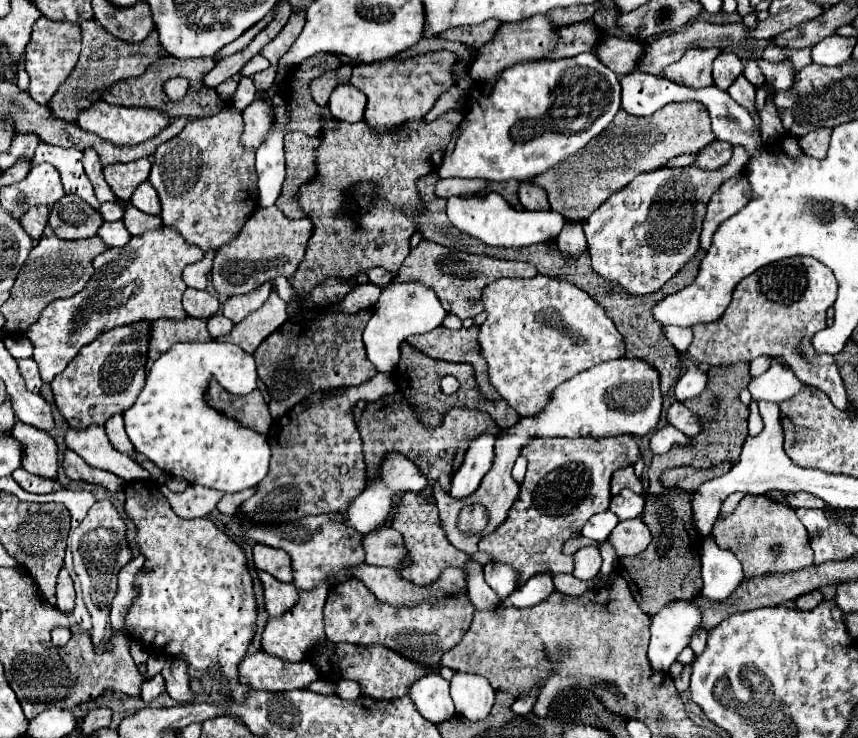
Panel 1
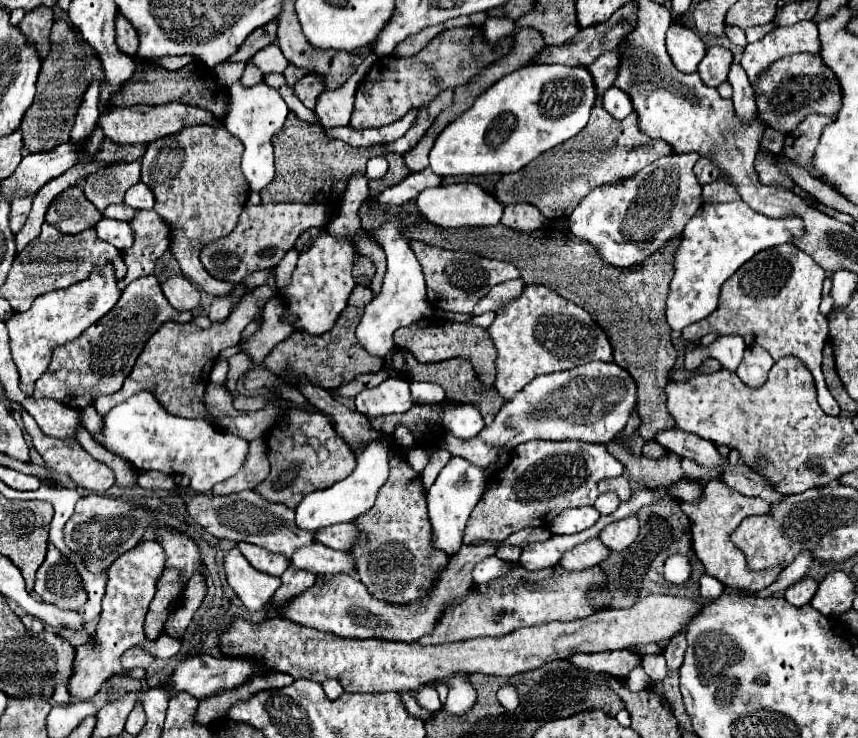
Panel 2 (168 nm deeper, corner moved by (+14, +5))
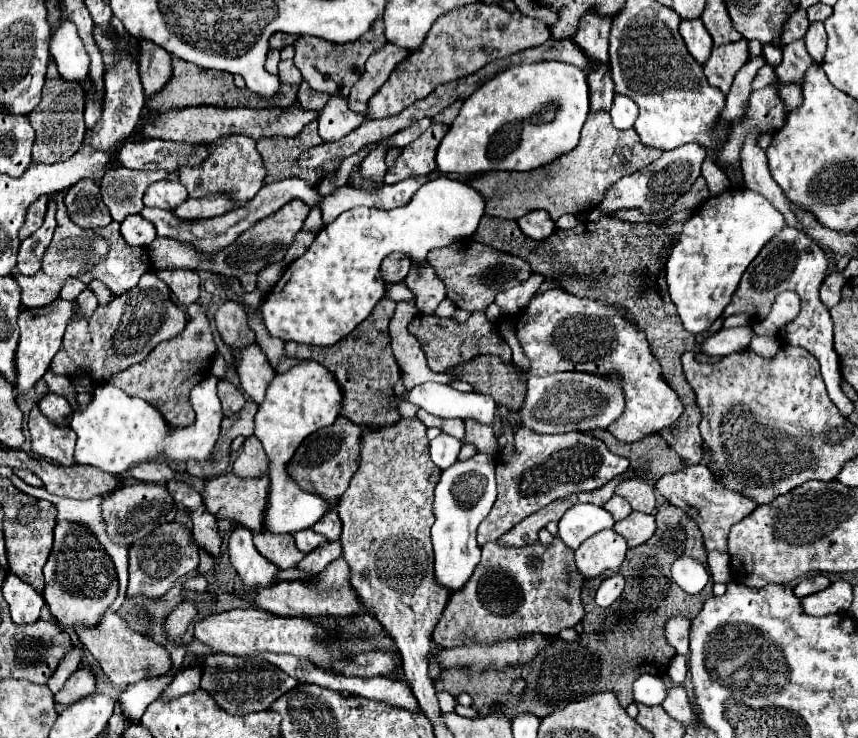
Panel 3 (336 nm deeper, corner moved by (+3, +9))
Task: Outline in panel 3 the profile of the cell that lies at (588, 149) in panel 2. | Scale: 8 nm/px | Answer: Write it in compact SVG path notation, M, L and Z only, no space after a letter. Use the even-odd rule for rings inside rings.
M609 112L589 114L579 144L549 166L531 172L487 172L469 184L485 200L485 216L519 220L533 210L545 210L553 222L563 214L581 214L601 204L607 190L623 176L633 174L661 156L661 150L645 148L635 130L615 130Z

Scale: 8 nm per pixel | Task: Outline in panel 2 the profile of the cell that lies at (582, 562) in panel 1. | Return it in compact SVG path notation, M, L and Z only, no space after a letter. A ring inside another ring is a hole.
M590 540L590 542L584 542L584 544L568 550L560 558L558 564L564 570L586 570L586 568L600 564L606 556L608 556L608 548L602 546L600 540Z

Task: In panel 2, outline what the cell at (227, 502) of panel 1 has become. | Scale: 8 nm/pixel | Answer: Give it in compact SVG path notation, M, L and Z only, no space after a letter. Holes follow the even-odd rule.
M262 438L252 440L250 442L250 454L246 458L246 466L234 478L228 478L228 480L216 484L212 488L212 494L224 496L224 494L232 494L232 492L242 492L246 488L252 490L256 484L260 484L270 472L264 448L266 448L266 444Z

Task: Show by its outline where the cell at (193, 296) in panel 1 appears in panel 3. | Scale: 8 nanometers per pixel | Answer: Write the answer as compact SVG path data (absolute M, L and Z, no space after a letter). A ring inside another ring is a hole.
M163 268L157 270L157 276L169 286L177 304L189 306L199 298L199 276L195 270L185 268Z

